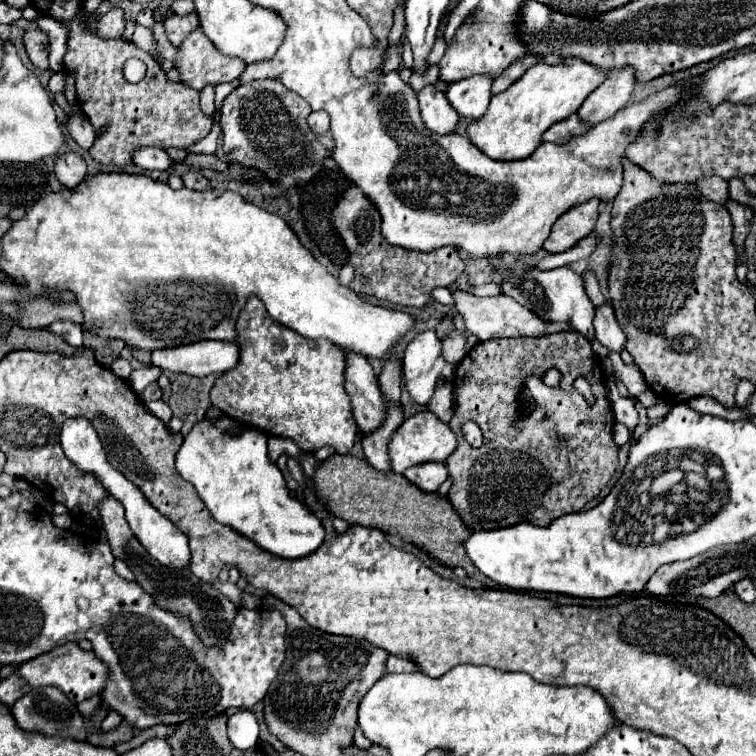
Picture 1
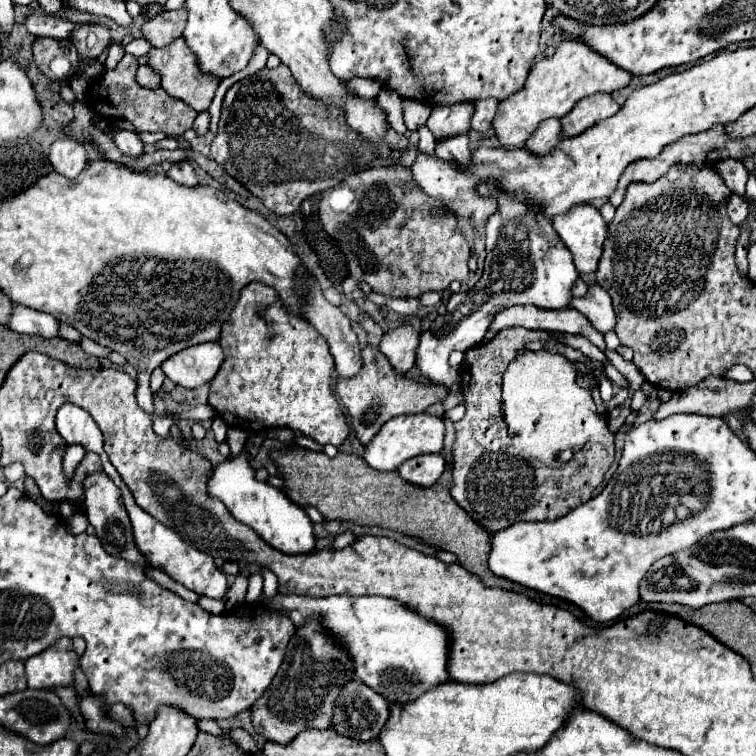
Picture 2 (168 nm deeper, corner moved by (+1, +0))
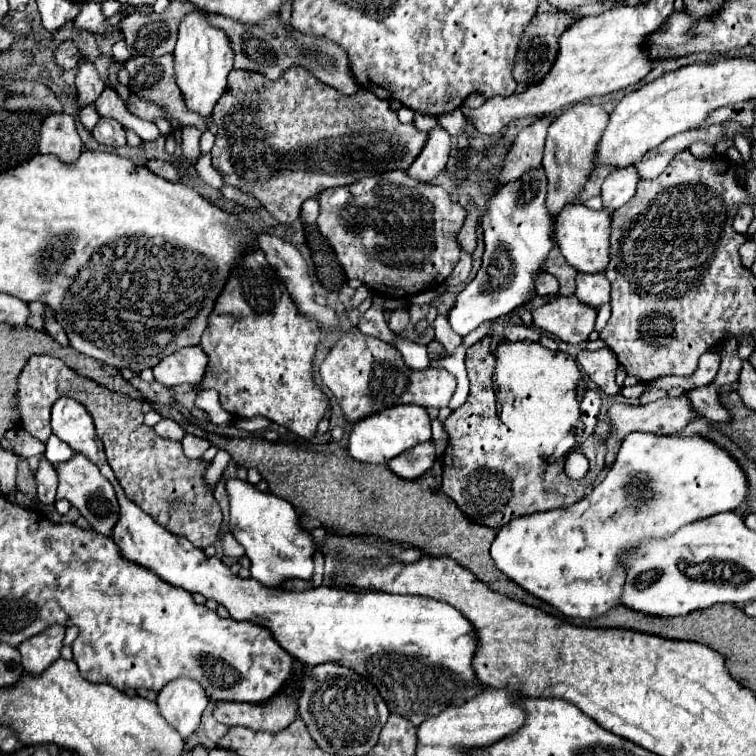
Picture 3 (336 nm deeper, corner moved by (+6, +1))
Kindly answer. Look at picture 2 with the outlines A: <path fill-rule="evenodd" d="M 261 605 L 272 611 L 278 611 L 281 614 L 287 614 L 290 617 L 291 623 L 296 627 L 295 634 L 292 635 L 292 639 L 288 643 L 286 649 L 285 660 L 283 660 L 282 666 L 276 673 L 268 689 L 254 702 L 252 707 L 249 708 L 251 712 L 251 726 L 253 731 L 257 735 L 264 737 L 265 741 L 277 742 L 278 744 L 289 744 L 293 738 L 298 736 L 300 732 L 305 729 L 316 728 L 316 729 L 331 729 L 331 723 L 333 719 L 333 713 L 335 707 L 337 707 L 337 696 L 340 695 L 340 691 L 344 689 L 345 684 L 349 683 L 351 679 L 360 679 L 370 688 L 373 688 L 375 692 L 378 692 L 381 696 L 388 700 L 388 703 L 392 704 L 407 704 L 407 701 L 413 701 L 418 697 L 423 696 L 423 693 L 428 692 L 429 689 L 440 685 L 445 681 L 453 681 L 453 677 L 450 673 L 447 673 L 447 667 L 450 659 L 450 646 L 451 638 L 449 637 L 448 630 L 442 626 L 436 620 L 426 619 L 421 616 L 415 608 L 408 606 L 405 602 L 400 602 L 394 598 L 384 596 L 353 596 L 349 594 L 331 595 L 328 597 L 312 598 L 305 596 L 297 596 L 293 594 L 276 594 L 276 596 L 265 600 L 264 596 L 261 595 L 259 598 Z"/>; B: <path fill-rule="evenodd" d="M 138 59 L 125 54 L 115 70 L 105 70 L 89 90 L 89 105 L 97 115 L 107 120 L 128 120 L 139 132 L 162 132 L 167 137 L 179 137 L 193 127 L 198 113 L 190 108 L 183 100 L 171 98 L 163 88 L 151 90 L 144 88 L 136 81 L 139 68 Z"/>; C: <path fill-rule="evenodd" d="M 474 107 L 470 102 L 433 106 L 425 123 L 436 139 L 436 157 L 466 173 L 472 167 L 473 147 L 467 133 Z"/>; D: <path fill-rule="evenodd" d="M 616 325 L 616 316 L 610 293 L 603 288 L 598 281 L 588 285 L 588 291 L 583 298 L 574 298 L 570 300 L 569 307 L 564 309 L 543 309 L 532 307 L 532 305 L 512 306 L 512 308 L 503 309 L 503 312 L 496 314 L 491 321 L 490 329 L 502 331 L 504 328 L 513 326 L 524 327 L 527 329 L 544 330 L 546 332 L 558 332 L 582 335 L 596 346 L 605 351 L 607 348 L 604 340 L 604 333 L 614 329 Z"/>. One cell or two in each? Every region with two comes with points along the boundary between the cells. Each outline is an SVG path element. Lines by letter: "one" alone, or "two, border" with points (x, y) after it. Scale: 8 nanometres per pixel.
A: two, border (296, 628), (311, 618), (348, 655), (352, 661), (353, 672), (356, 677)
B: one
C: two, border (466, 133), (446, 136), (436, 143)
D: two, border (569, 307), (577, 309), (603, 334)

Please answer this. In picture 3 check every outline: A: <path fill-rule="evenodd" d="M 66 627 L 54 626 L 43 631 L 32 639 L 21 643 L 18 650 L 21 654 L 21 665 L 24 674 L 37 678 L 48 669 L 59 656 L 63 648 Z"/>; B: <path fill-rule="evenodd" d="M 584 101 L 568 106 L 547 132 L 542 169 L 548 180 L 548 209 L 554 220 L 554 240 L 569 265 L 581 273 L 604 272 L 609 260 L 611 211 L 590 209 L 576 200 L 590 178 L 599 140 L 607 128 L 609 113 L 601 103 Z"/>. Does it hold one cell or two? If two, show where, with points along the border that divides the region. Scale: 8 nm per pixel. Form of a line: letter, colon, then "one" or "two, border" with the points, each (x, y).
A: one
B: two, border (576, 201), (568, 202), (555, 215), (555, 219)

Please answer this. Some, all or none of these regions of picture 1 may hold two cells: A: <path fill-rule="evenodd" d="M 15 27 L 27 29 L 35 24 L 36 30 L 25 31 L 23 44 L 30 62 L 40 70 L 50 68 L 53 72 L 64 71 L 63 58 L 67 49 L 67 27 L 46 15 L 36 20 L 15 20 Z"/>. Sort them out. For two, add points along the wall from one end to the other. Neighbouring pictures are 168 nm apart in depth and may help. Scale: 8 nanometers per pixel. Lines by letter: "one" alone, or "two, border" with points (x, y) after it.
A: two, border (36, 30), (42, 31), (47, 36), (47, 63), (50, 67)

